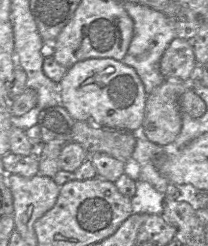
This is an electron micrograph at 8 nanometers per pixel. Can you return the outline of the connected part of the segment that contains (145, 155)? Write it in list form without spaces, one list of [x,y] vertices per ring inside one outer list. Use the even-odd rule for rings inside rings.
[[[136,139],[131,158],[137,161],[140,169],[140,178],[150,183],[158,192],[165,193],[169,181],[155,167],[155,157],[163,152],[163,146],[148,140]]]

